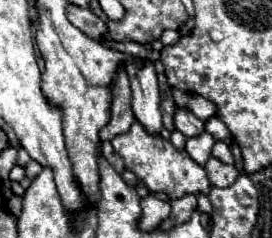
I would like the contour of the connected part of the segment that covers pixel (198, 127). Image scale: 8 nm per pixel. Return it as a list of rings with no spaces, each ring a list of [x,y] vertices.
[[[176,108],[174,126],[176,126],[176,130],[180,130],[186,138],[204,132],[204,122],[202,122],[200,118],[196,118],[196,116],[192,114],[192,110],[188,110],[188,108]]]

